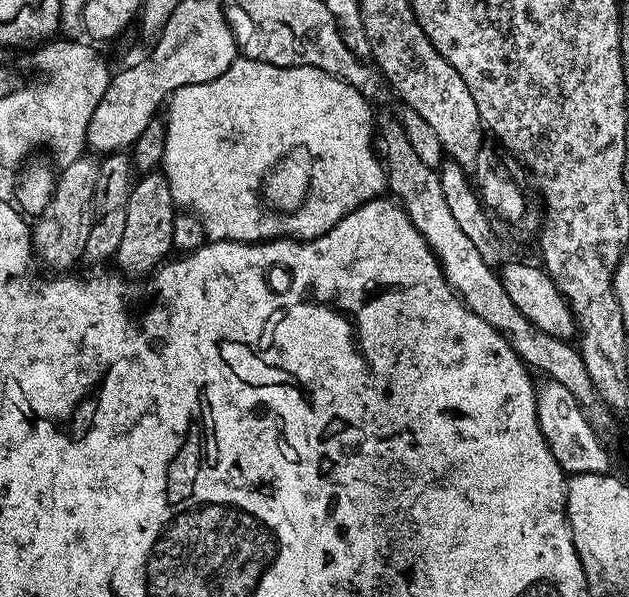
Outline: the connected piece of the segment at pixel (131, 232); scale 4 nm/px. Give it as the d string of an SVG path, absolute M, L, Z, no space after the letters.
M160 171L144 173L134 183L131 198L127 202L127 223L115 257L115 264L118 264L116 267L130 277L145 278L156 272L174 251L171 242L171 222L174 215L175 205L167 178Z

